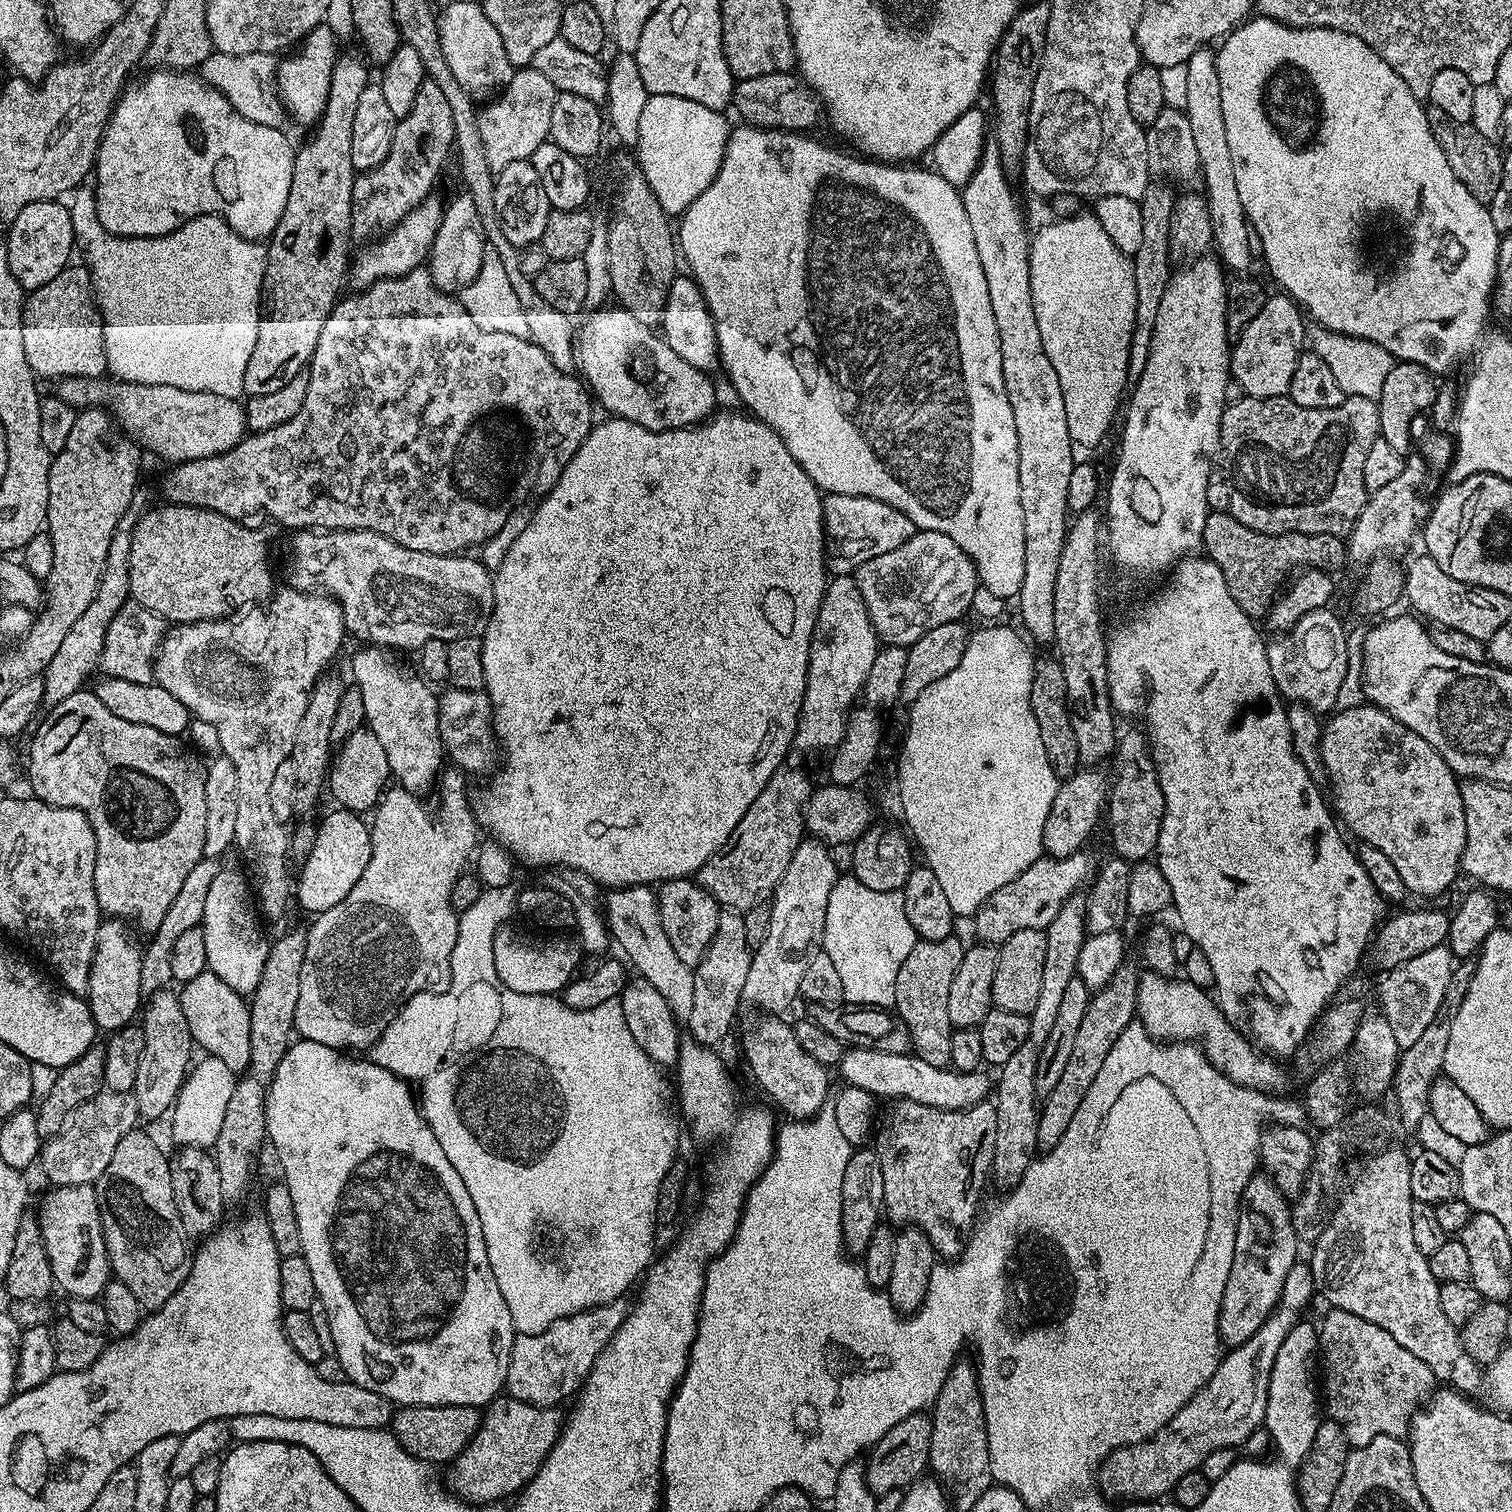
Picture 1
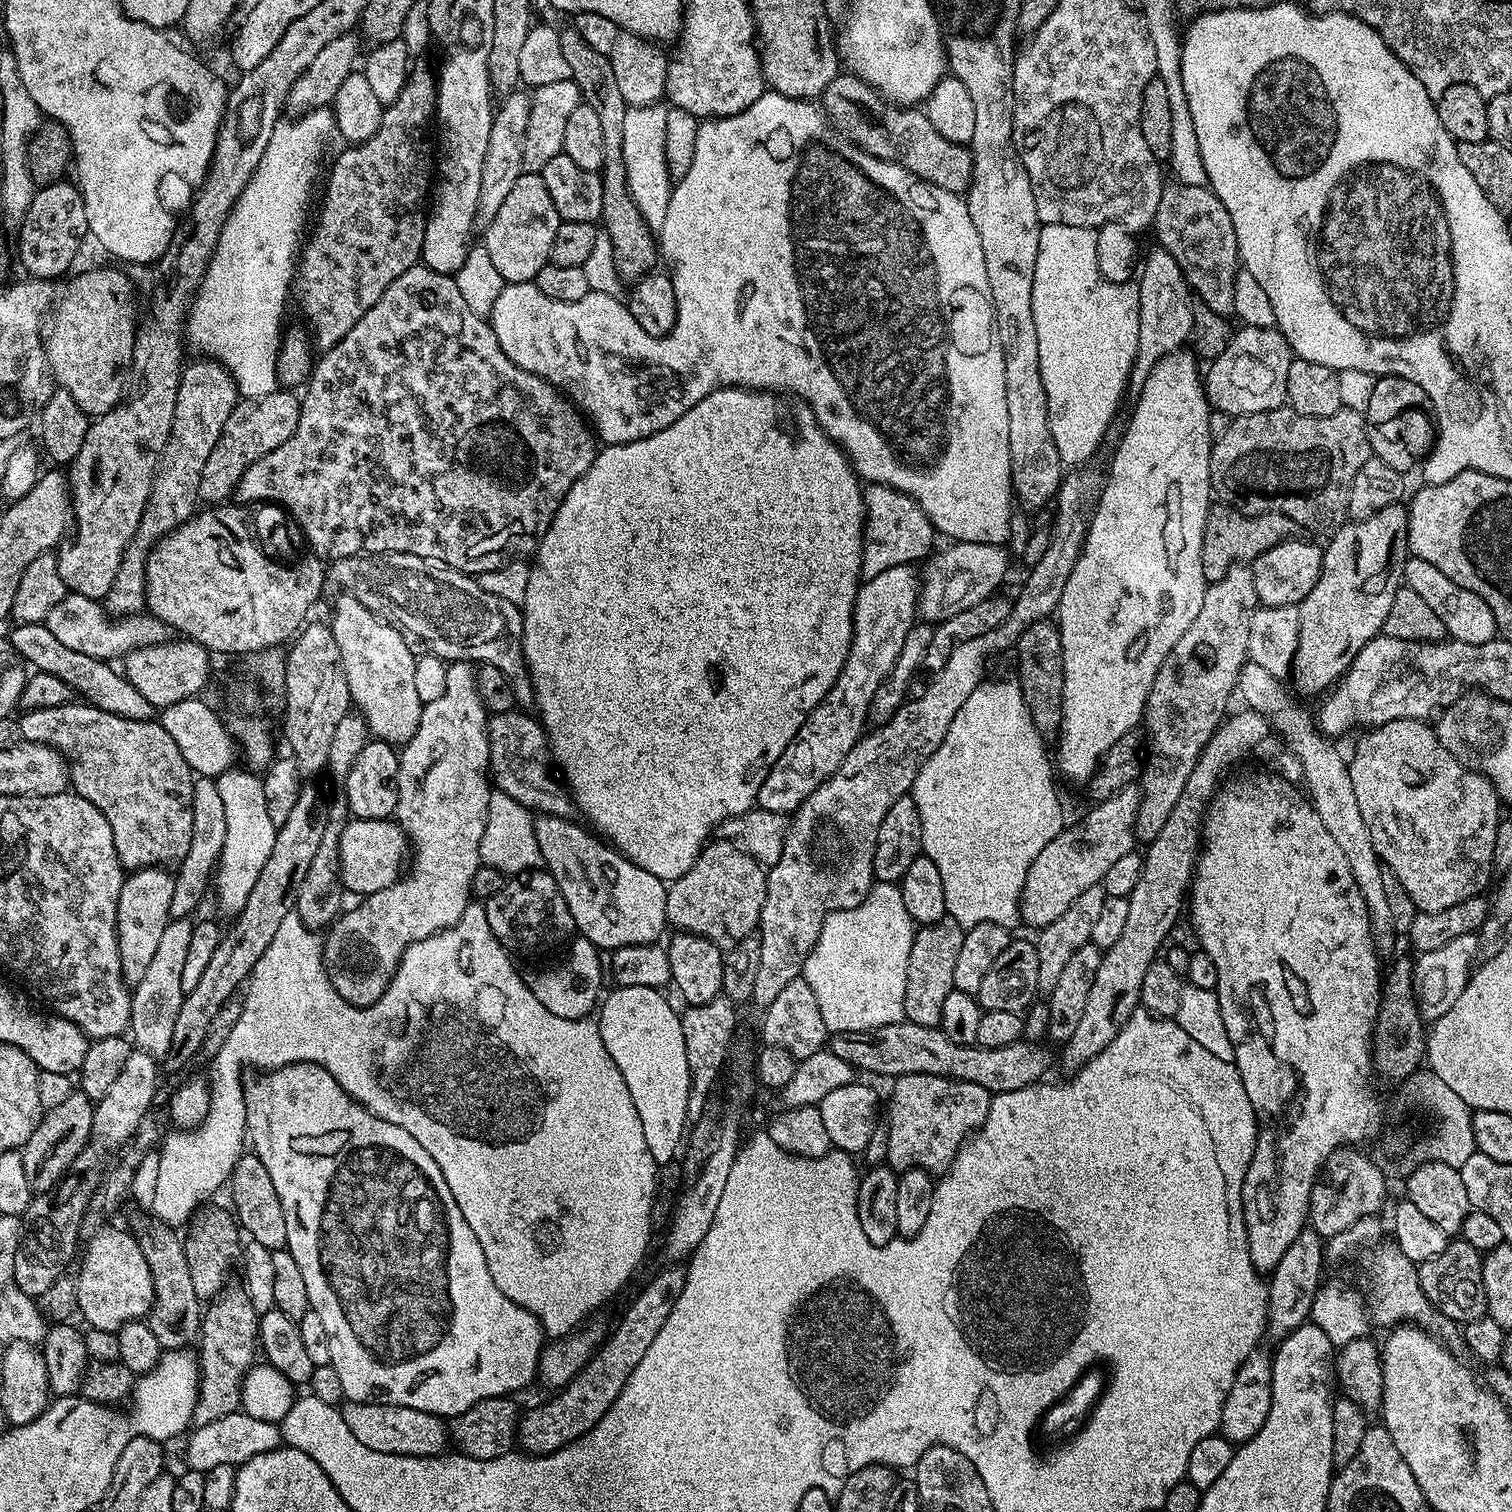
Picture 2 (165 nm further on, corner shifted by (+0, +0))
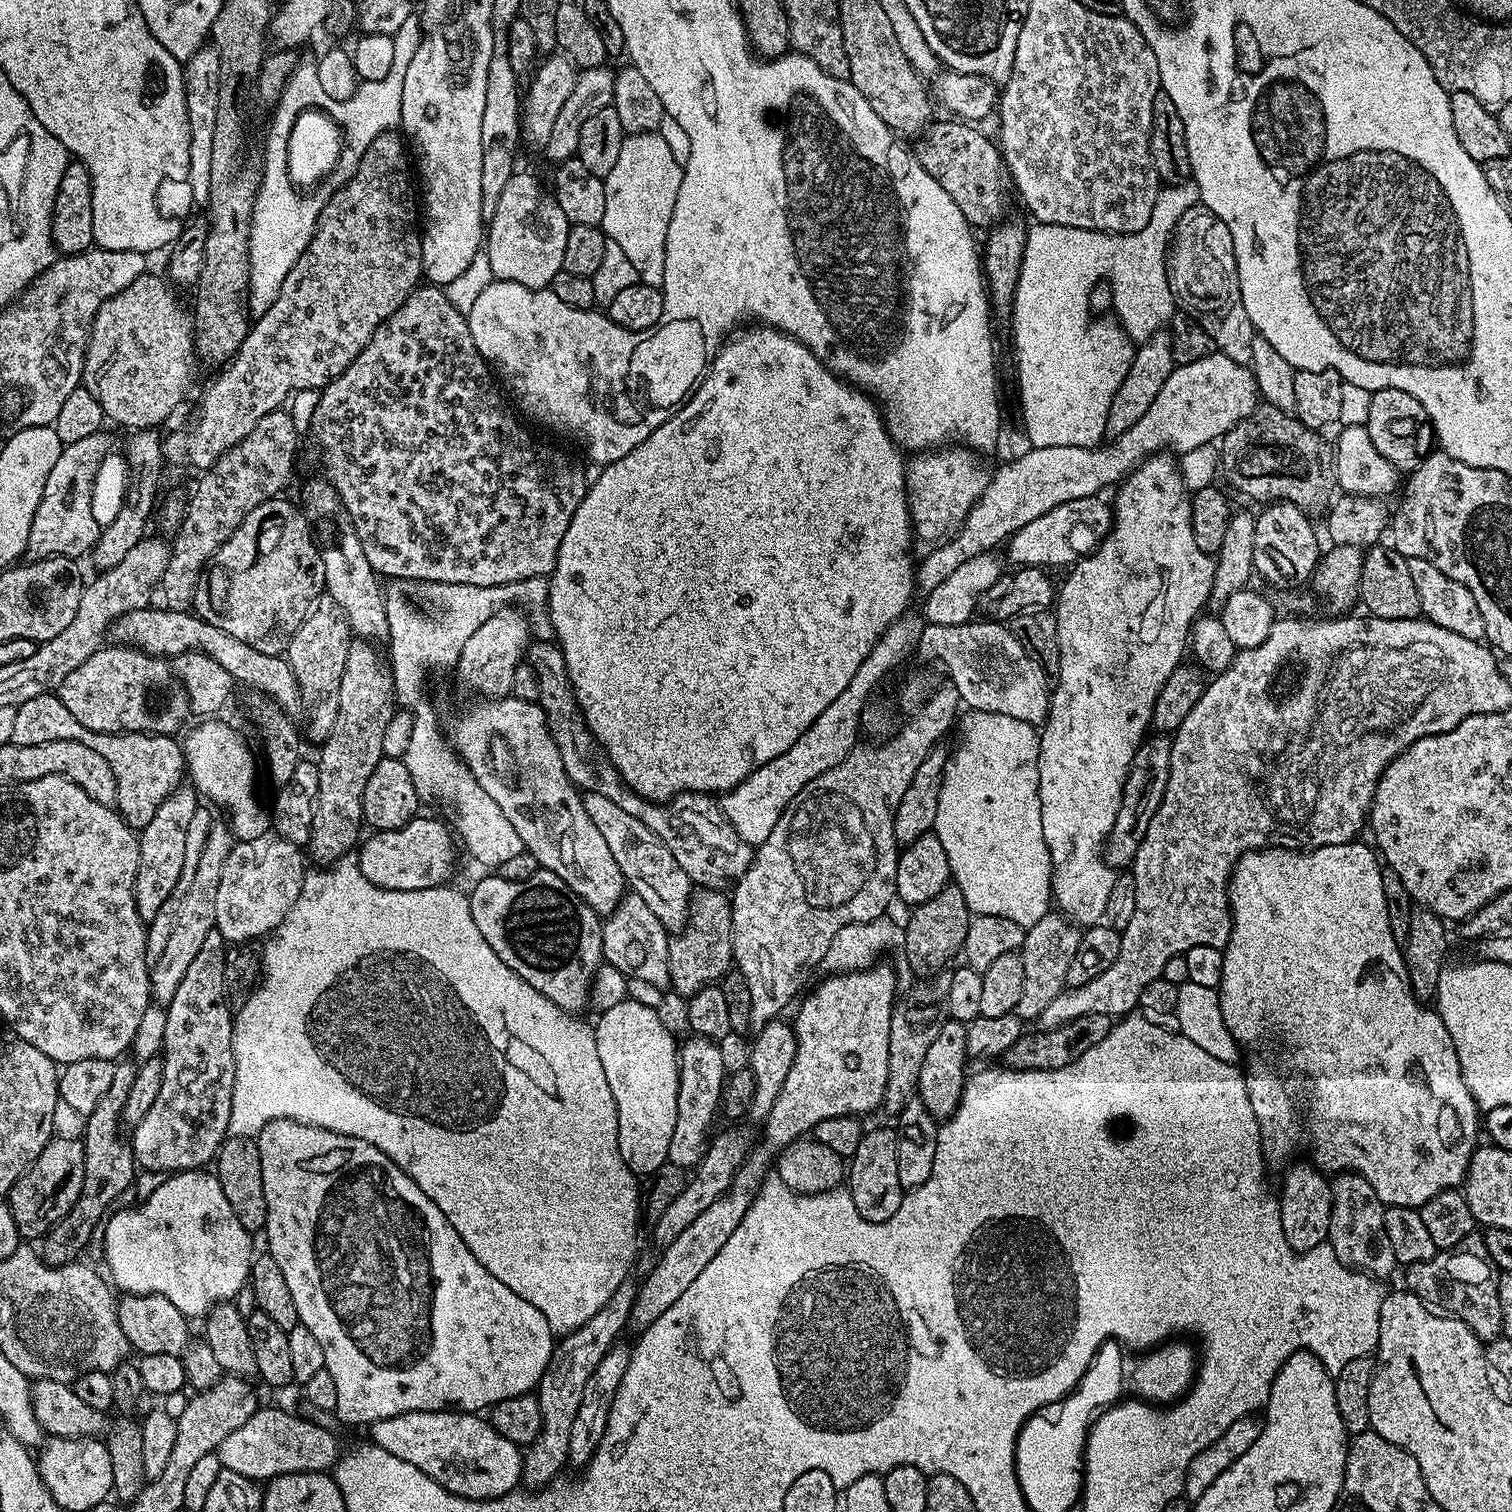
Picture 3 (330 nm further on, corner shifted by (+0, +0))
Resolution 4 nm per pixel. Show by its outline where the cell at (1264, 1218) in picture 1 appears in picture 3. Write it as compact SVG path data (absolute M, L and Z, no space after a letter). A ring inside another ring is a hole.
M1360 843L1322 846L1311 850L1262 848L1246 852L1236 861L1228 877L1232 933L1228 945L1222 950L1222 982L1218 989L1222 1022L1237 1045L1264 1044L1267 1040L1273 1040L1284 1047L1276 1048L1265 1056L1254 1057L1252 1065L1246 1068L1244 1078L1250 1106L1254 1106L1254 1118L1258 1118L1260 1146L1269 1165L1282 1163L1299 1146L1300 1127L1305 1124L1308 1136L1316 1147L1315 1167L1328 1174L1337 1170L1355 1172L1374 1186L1374 1194L1378 1194L1387 1207L1418 1210L1435 1196L1443 1196L1463 1185L1468 1174L1468 1163L1478 1147L1476 1135L1482 1132L1482 1112L1477 1108L1470 1090L1466 1090L1466 1082L1458 1066L1458 1054L1454 1050L1450 1030L1446 1030L1446 1022L1442 1022L1435 1007L1417 1000L1412 994L1412 981L1408 978L1402 946L1394 938L1390 930L1390 914L1386 914L1381 865L1372 864L1373 849Z

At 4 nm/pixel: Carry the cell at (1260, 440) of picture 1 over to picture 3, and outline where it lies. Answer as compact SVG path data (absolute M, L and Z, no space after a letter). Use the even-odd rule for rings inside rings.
M1261 403L1219 441L1218 464L1222 469L1223 479L1225 476L1242 495L1249 496L1252 500L1293 504L1306 513L1311 513L1312 508L1323 509L1333 495L1336 471L1333 468L1333 445L1327 444L1320 436L1323 435L1317 429L1307 428L1295 415L1284 412L1274 405Z

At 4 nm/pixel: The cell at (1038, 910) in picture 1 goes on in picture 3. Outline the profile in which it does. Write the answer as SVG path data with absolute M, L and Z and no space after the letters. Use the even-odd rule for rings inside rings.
M1152 734L1134 754L1134 762L1124 783L1124 797L1114 818L1108 841L1104 844L1104 861L1114 870L1127 869L1138 854L1138 846L1142 846L1142 838L1146 838L1150 818L1154 818L1162 802L1162 794L1166 794L1166 782L1170 778L1171 749L1172 741L1167 735Z

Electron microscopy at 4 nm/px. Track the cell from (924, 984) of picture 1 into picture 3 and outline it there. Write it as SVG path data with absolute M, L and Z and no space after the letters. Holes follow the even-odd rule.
M955 886L943 888L930 902L922 902L911 909L912 917L903 925L905 940L903 954L908 955L908 964L922 978L931 978L941 969L952 955L959 953L966 942L966 930L972 921L972 913L962 898L962 890Z

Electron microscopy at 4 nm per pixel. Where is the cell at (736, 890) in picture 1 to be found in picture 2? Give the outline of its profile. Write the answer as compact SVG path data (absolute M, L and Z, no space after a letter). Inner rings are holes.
M713 839L705 844L700 857L696 859L694 866L690 866L690 870L686 870L682 878L671 881L667 885L668 924L681 932L693 932L695 936L706 938L722 950L733 948L738 946L738 942L742 942L742 938L751 936L757 931L762 914L762 902L766 902L767 885L765 865L757 862L755 858L743 852L739 846L732 844L729 840Z

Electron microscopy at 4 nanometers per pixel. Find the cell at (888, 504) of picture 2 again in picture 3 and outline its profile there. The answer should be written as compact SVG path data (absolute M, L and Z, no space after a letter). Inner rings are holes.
M944 446L931 454L913 455L911 459L904 465L904 489L908 492L908 513L912 519L915 551L927 554L938 550L938 546L946 546L946 542L950 542L958 534L970 510L986 490L990 468L980 461L983 459L977 453L963 446Z

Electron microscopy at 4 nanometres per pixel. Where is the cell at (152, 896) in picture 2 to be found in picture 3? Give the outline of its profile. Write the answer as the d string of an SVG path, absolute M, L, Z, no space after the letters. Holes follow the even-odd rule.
M181 786L158 806L154 818L145 828L139 829L140 869L134 886L134 902L138 906L138 914L144 921L158 914L162 902L174 894L174 886L178 886L178 878L182 875L182 862L186 859L186 829L190 827L190 818L194 818L194 810L198 806L198 793L192 786Z

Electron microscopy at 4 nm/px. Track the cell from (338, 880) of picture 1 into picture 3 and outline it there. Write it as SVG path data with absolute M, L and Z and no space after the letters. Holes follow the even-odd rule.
M417 814L398 830L373 831L372 837L359 845L360 869L362 874L366 874L366 878L370 878L370 882L374 882L376 888L426 890L441 887L447 881L444 879L451 874L452 863L456 860L457 845L454 843L453 833L447 823L444 825L442 821L431 820L424 815Z

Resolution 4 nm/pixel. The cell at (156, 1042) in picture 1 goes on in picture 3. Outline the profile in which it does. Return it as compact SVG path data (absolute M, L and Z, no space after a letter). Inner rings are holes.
M212 823L210 834L206 838L206 846L202 850L202 859L198 861L198 870L194 873L194 879L186 889L182 902L178 902L174 927L167 945L158 962L150 965L148 977L152 983L151 999L161 1006L167 1006L172 1001L175 992L178 991L178 985L182 983L182 978L190 967L190 962L194 962L198 950L202 950L202 942L206 939L206 934L210 934L210 930L216 927L215 902L219 879L222 876L222 866L225 865L233 843L232 830L227 823Z

